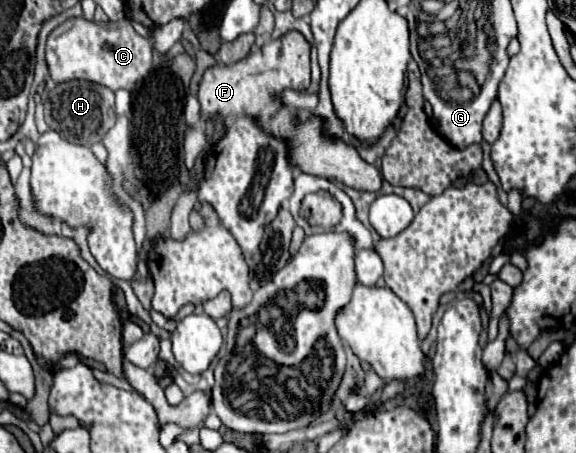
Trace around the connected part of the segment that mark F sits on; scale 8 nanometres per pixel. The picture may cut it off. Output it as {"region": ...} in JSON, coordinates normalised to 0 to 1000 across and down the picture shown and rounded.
{"region":[[[498,68],[484,86],[460,95],[439,121],[429,121],[408,143],[377,143],[377,148],[359,152],[345,192],[345,227],[349,227],[352,263],[373,258],[373,254],[450,258],[460,289],[495,302],[502,311],[502,325],[509,329],[505,338],[509,360],[519,364],[523,377],[585,395],[623,422],[658,422],[661,413],[658,373],[651,364],[634,360],[623,347],[616,325],[599,320],[595,311],[571,311],[557,294],[557,267],[550,267],[547,258],[540,258],[536,267],[516,267],[512,245],[477,223],[474,210],[481,201],[491,201],[491,196],[530,201],[536,192],[540,183],[536,117],[540,117],[540,95],[519,68]]]}

